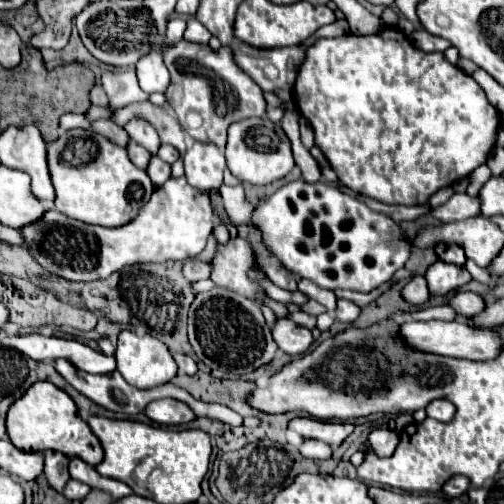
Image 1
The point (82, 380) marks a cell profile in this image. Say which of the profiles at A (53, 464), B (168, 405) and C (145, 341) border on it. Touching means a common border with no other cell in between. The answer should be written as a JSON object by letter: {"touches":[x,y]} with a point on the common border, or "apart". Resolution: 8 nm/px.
{"A":"apart","B":{"touches":[174,399]},"C":{"touches":[136,386]}}

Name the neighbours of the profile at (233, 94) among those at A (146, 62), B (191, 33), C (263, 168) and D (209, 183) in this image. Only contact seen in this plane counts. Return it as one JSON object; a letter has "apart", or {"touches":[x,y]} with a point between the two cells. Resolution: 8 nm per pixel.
{"A":{"touches":[168,72]},"B":{"touches":[194,42]},"C":{"touches":[238,121]},"D":{"touches":[207,142]}}

